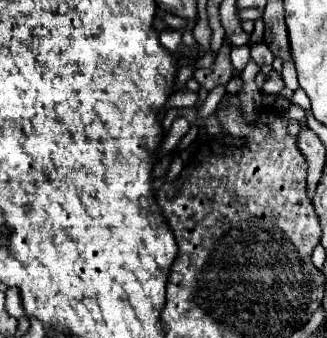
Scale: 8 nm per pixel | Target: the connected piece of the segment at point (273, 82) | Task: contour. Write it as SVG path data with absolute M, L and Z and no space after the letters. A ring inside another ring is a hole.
M270 71L270 73L266 75L266 83L262 85L260 93L262 93L262 95L270 95L270 93L280 93L282 89L284 89L282 77L280 77L276 71Z

